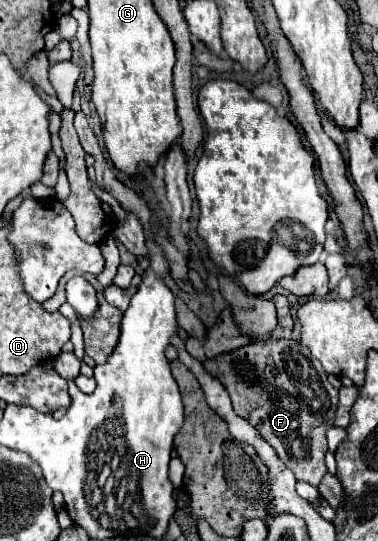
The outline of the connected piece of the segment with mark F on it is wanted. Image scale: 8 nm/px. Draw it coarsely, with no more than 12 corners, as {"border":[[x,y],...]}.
{"border":[[308,347],[204,367],[296,479],[326,475],[338,391]]}

